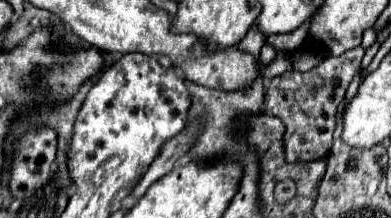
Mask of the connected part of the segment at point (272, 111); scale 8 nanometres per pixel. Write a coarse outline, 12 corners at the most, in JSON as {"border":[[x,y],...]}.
{"border":[[364,48],[272,78],[288,162],[324,158]]}

